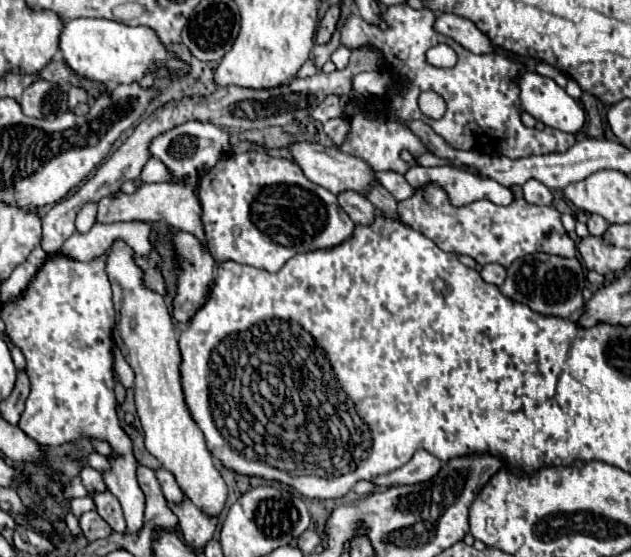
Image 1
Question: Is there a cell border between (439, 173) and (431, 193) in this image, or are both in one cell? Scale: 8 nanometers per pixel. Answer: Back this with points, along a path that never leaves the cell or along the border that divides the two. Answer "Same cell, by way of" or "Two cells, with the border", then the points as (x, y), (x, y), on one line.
Two cells, with the border (414, 189), (422, 188), (422, 186), (426, 185), (426, 182), (438, 182), (444, 186), (453, 205), (463, 206), (471, 202)

